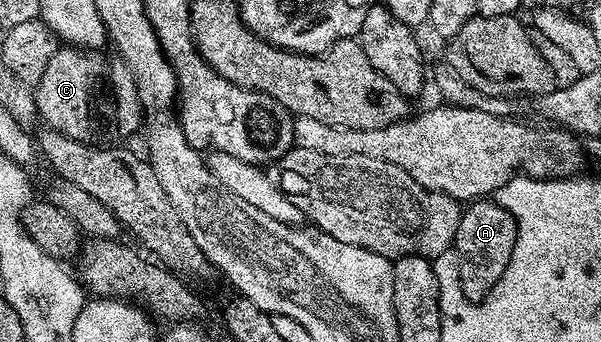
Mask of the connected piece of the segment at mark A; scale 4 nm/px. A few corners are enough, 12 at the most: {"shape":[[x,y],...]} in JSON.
{"shape":[[483,197],[459,216],[457,286],[480,303],[517,241],[515,218]]}

